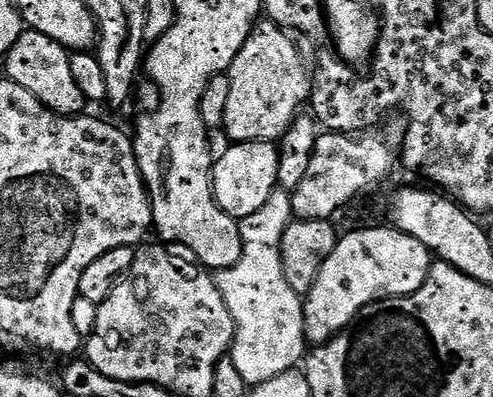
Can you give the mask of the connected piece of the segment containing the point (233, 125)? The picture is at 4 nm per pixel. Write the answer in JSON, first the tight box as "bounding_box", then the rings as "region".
{"bounding_box":[223,21,312,143],"region":[[[260,21],[257,22],[255,29],[250,33],[250,37],[246,41],[246,45],[242,45],[242,49],[238,53],[238,57],[234,57],[234,61],[226,72],[228,80],[230,81],[230,101],[226,107],[226,117],[224,118],[223,130],[228,131],[229,140],[232,143],[276,143],[277,141],[283,140],[286,132],[292,127],[292,122],[301,114],[300,111],[305,110],[306,104],[309,102],[312,93],[312,76],[310,74],[309,64],[304,63],[301,48],[297,47],[296,40],[289,32],[285,31],[283,27],[279,27],[278,24],[271,21]]]}

